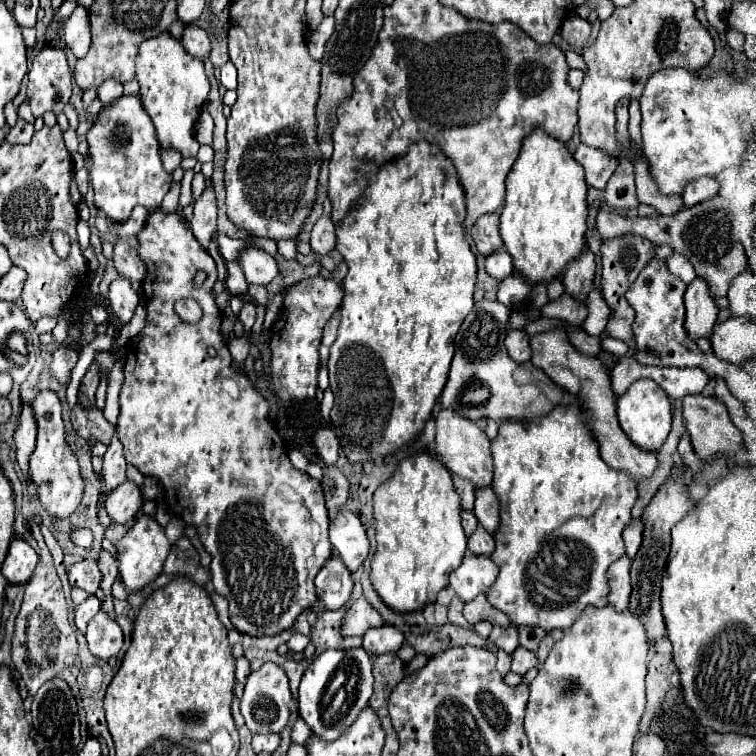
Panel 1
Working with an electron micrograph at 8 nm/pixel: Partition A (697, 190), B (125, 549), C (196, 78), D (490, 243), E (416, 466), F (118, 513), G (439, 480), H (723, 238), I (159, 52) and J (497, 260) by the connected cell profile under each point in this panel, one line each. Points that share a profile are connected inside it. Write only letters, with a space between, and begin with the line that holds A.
A
B
C I
D
E G
F
H
J

